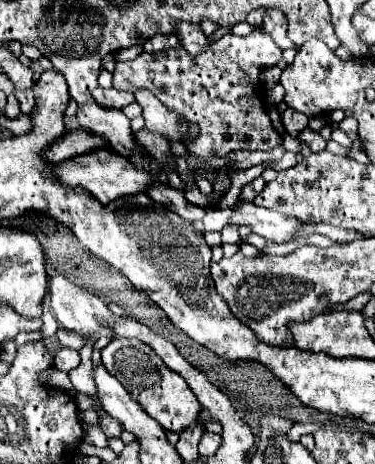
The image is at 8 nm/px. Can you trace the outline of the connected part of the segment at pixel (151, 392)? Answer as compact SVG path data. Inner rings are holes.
M113 339L105 349L101 349L103 367L121 381L121 385L143 405L143 409L159 421L167 431L181 433L183 429L195 425L201 405L191 393L189 385L175 371L167 369L163 361L143 345L139 339Z

